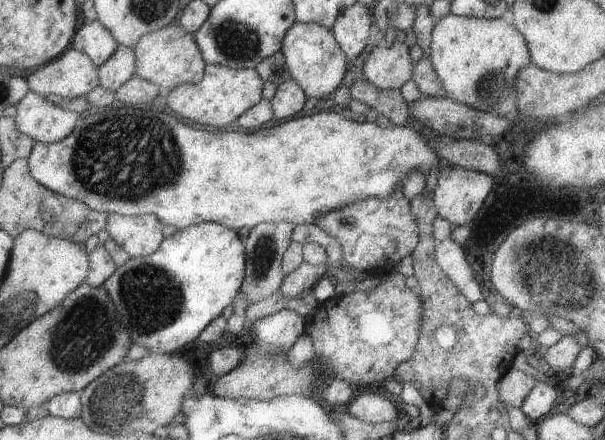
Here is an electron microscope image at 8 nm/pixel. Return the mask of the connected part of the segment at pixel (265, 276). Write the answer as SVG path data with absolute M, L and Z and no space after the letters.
M289 221L259 223L251 227L247 236L242 239L245 251L244 277L240 291L249 303L264 299L278 291L282 278L285 276L280 269L282 256L291 242L294 224Z

